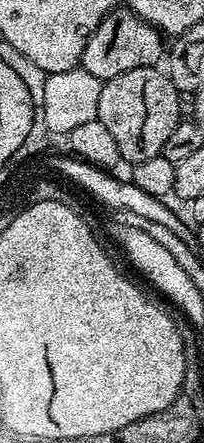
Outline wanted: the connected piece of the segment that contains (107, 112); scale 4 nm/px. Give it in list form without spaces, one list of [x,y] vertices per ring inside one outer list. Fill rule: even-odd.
[[[156,66],[130,68],[122,76],[114,76],[103,83],[98,96],[98,121],[106,124],[110,136],[118,143],[118,152],[125,163],[135,164],[163,154],[164,145],[182,121],[181,91],[169,80],[167,73]]]

